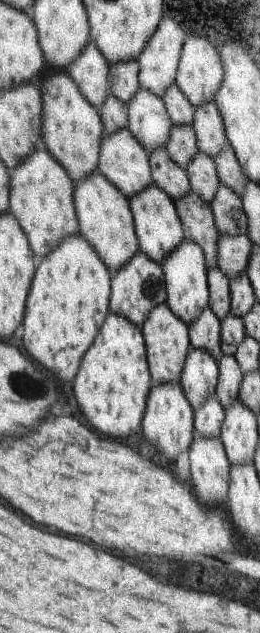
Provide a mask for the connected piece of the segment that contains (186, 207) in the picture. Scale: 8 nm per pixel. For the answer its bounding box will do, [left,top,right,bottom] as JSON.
[173,191,219,269]

